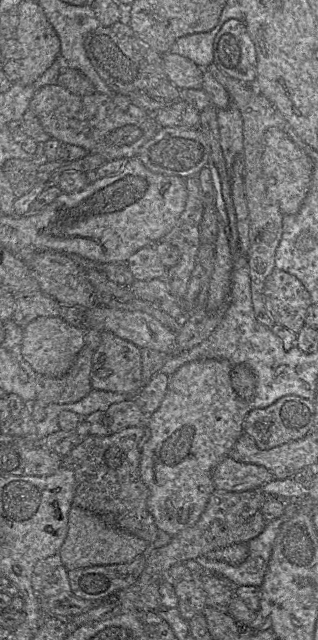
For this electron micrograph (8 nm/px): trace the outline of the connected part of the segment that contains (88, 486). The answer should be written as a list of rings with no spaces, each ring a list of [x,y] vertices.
[[[140,425],[108,436],[88,435],[63,457],[62,466],[74,473],[73,505],[100,515],[107,523],[150,544],[158,528],[147,509],[149,490],[140,476],[138,442],[145,432],[145,426]]]

